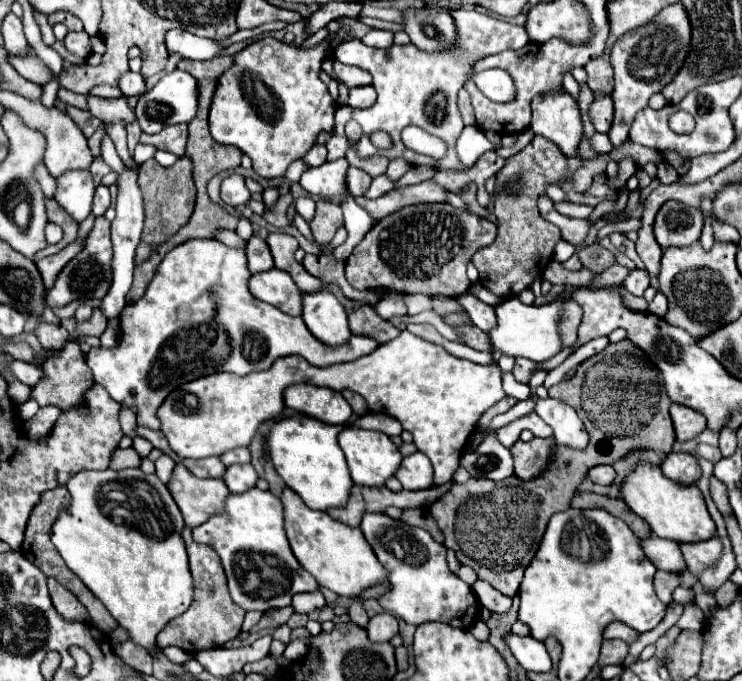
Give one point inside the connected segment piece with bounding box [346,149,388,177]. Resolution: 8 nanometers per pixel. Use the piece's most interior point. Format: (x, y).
(373, 166)

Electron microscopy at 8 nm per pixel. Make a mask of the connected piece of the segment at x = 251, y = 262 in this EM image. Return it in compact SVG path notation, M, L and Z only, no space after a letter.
M258 235L250 237L250 241L246 245L246 253L248 253L248 267L250 267L252 275L262 273L262 271L270 271L274 267L272 255L270 255L268 245L262 237L258 237Z

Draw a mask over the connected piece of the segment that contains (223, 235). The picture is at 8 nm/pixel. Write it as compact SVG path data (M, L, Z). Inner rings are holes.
M224 229L224 231L216 231L214 239L218 239L218 241L224 243L224 245L230 245L230 247L244 247L244 245L246 245L234 231L228 231L228 229Z

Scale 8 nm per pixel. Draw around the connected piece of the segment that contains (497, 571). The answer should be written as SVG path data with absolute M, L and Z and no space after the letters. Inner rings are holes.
M628 341L608 345L602 353L586 359L570 381L560 381L550 387L548 393L576 409L590 437L586 449L576 451L556 444L554 455L550 455L550 467L536 479L522 481L512 475L504 481L490 481L470 477L462 485L454 483L430 507L436 525L446 537L446 549L454 549L462 565L472 567L480 581L488 581L508 597L518 593L524 571L542 541L550 517L570 507L570 499L590 467L614 463L632 449L670 453L676 443L676 433L668 415L672 401L660 383L658 371L644 353ZM592 415L608 419L608 431L600 429L592 421Z

